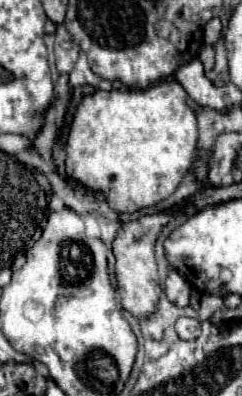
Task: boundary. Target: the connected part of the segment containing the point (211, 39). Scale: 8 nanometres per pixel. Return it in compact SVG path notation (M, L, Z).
M213 17L205 25L205 43L213 45L219 37L221 37L221 21L219 21L219 17Z

